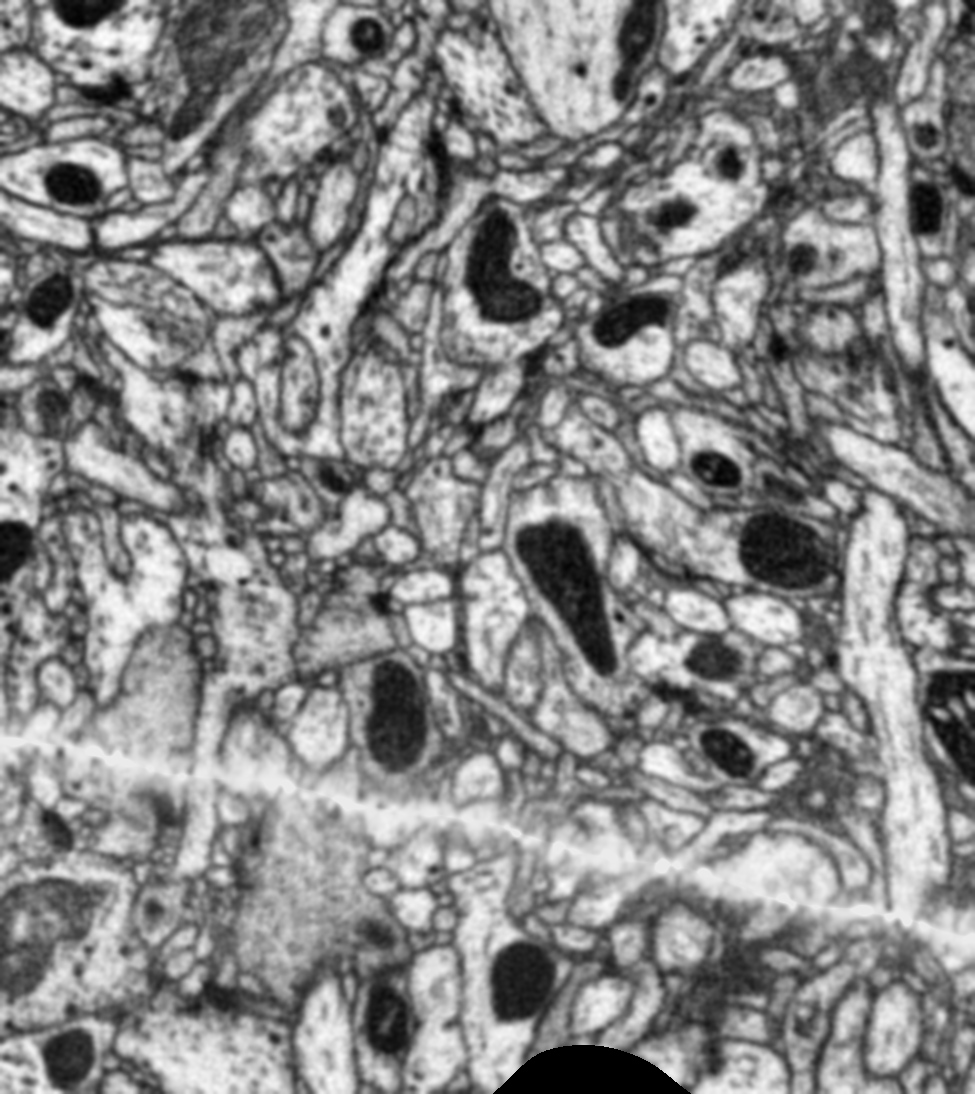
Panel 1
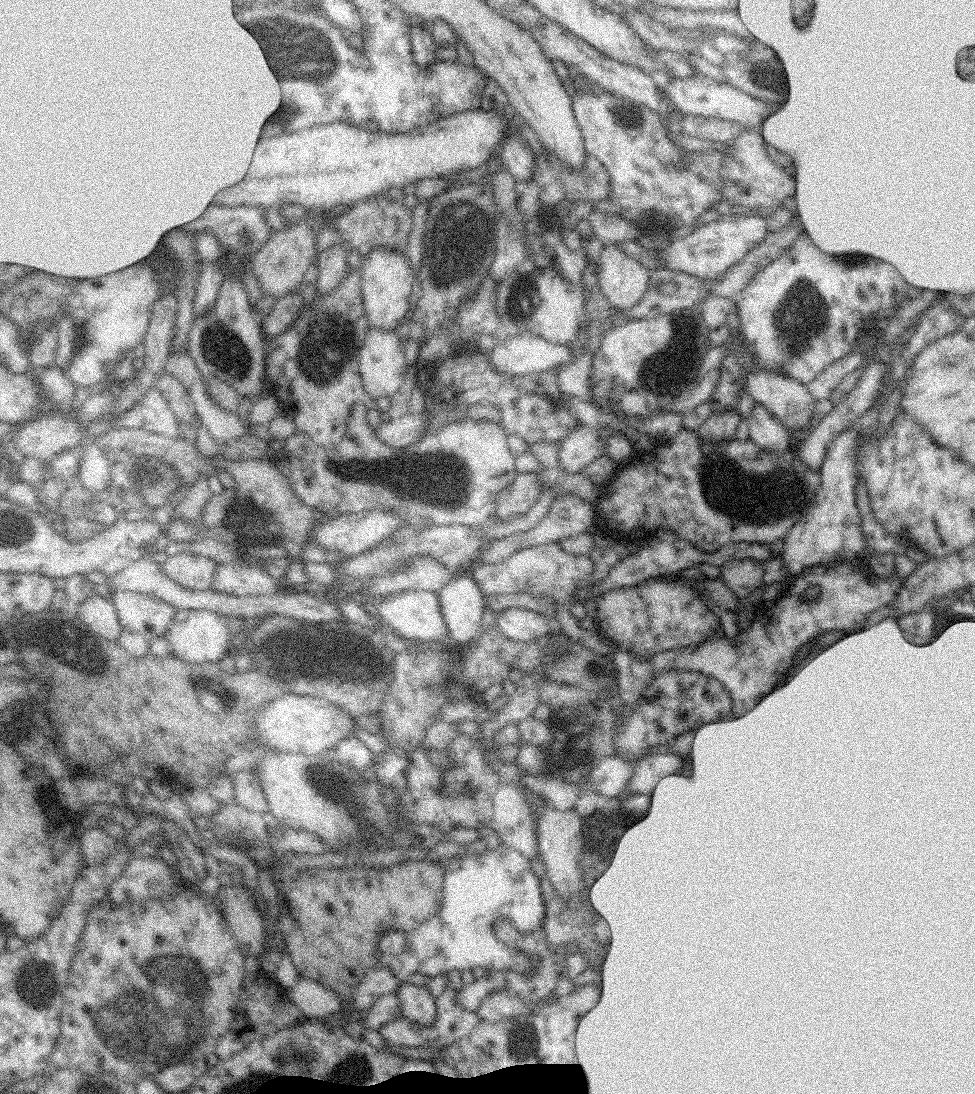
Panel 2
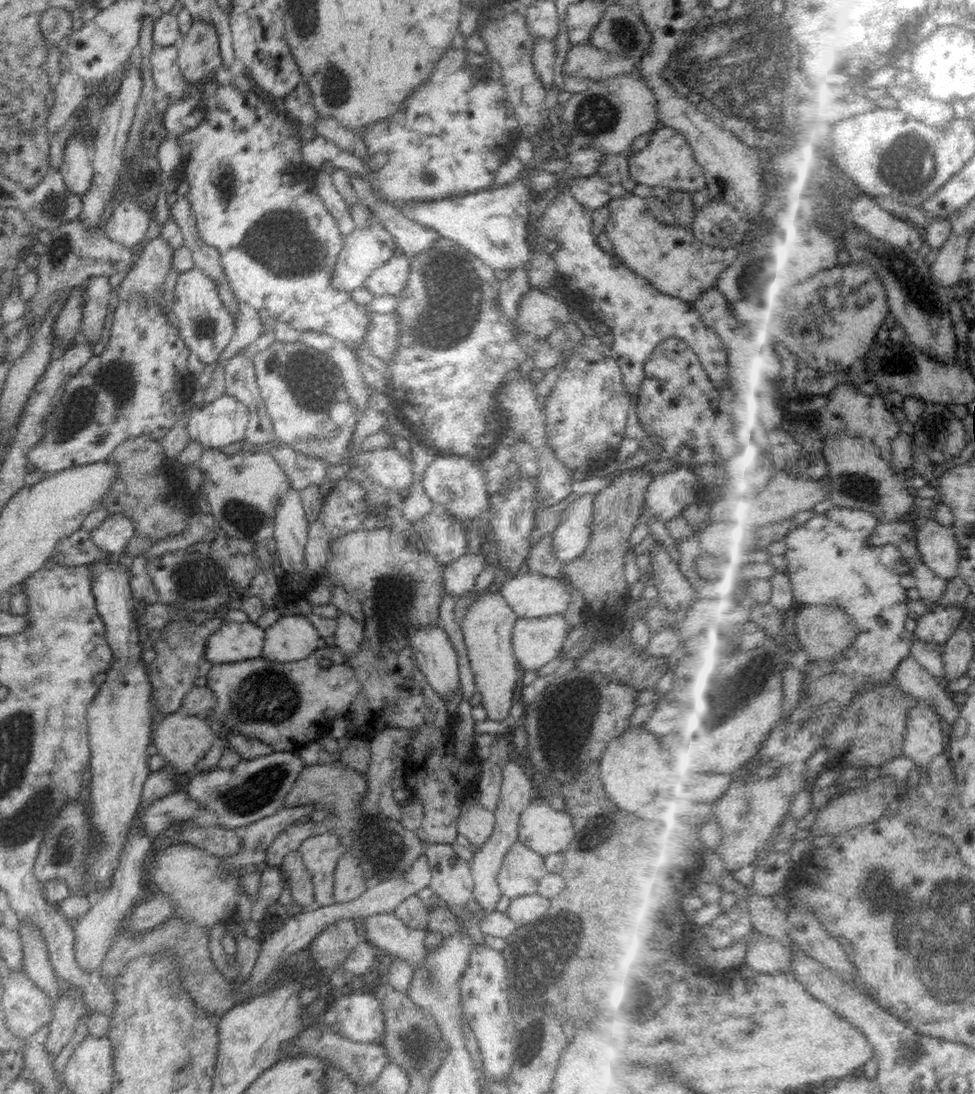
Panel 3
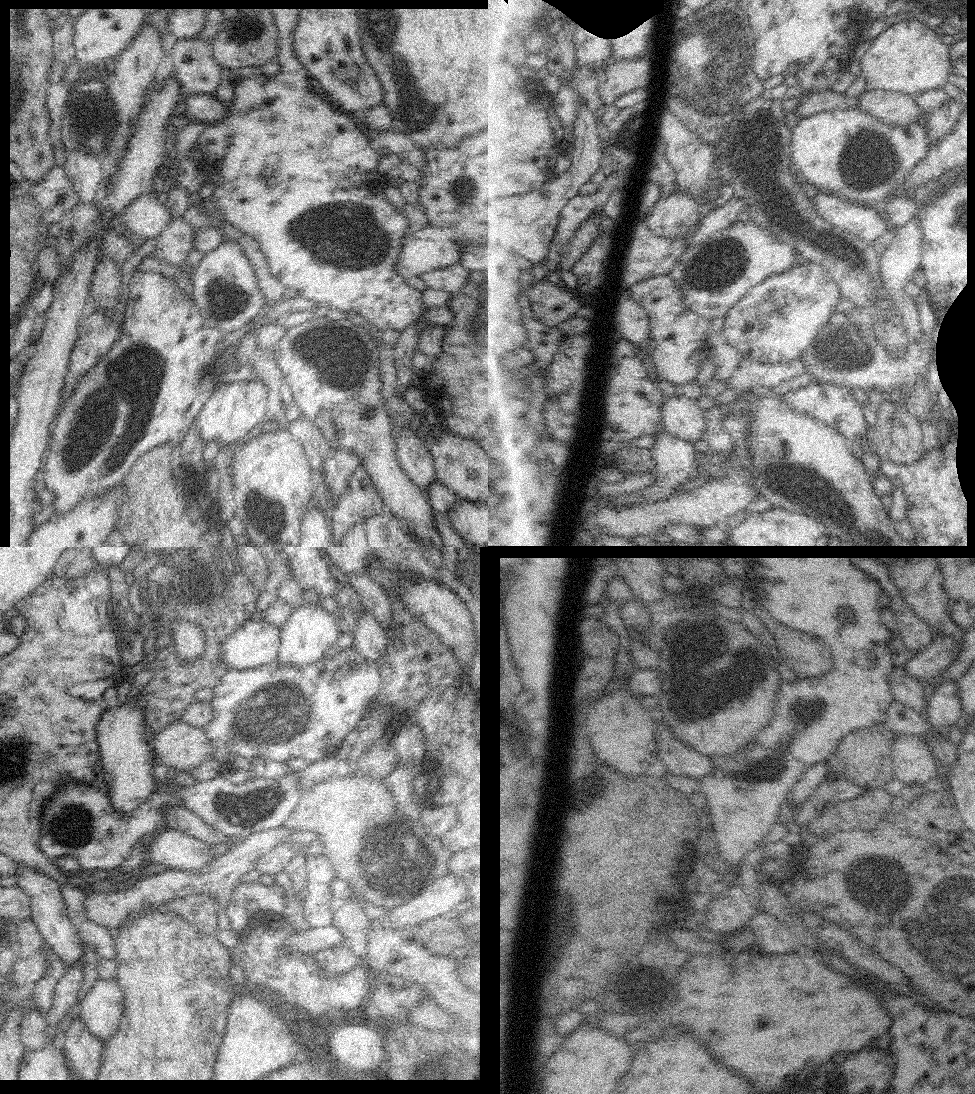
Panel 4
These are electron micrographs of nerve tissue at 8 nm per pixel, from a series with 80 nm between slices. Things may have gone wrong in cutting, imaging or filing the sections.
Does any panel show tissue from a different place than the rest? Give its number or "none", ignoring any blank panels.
none

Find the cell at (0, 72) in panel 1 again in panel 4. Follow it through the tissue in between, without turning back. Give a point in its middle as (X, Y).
(907, 58)

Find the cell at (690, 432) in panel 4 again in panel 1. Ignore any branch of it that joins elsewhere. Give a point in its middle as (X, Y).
(241, 410)

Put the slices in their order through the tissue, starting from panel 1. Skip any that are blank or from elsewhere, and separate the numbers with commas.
1, 2, 3, 4

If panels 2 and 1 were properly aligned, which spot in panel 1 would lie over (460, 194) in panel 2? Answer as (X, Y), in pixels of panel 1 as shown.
(828, 559)

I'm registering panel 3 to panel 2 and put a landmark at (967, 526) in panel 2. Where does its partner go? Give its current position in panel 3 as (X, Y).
(493, 91)

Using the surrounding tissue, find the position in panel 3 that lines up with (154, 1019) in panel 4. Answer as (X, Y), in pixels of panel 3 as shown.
(143, 1064)

